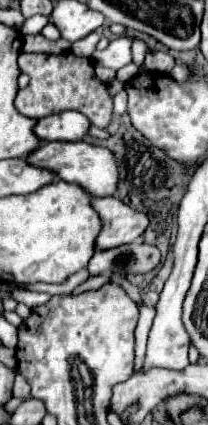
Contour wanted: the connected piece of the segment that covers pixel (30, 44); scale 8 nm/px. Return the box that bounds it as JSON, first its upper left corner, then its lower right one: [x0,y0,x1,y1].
[22,34,70,54]

